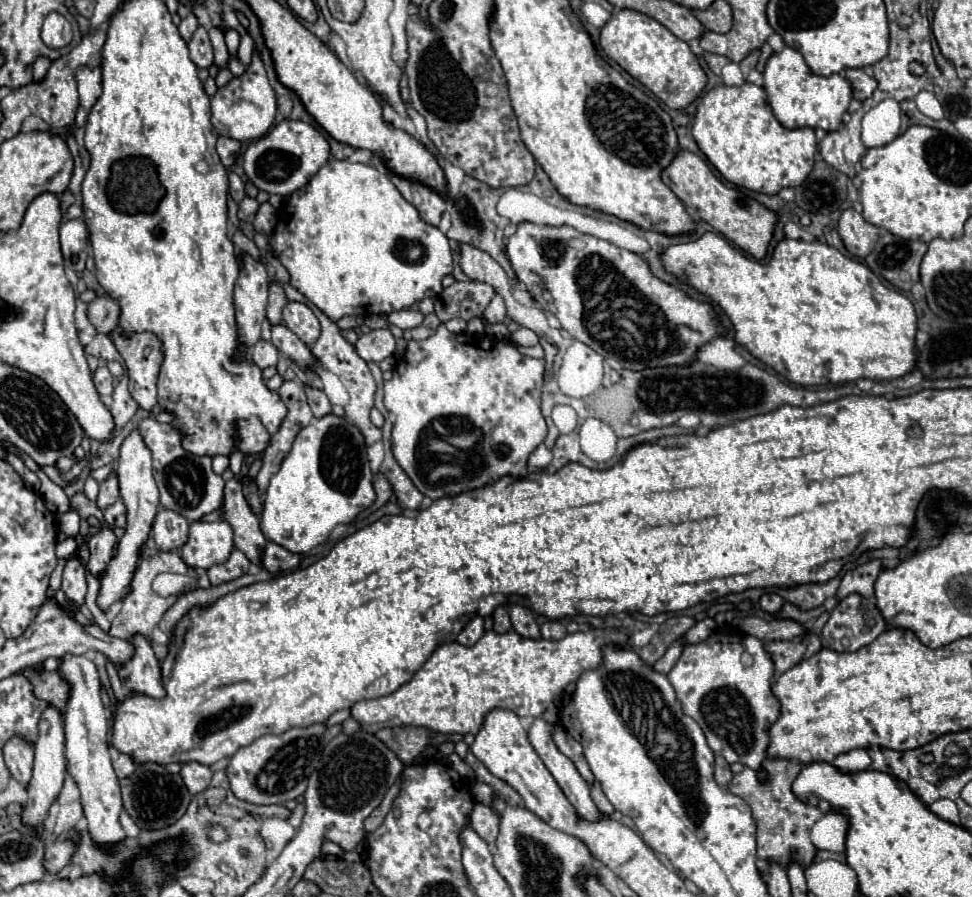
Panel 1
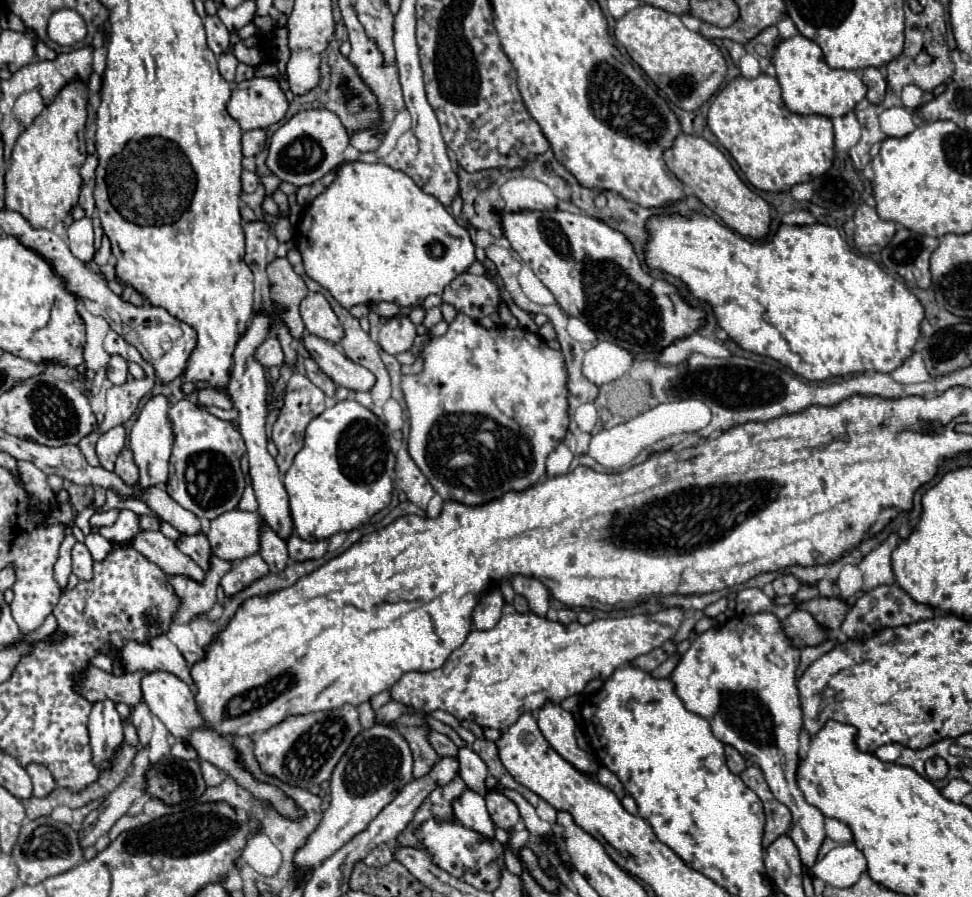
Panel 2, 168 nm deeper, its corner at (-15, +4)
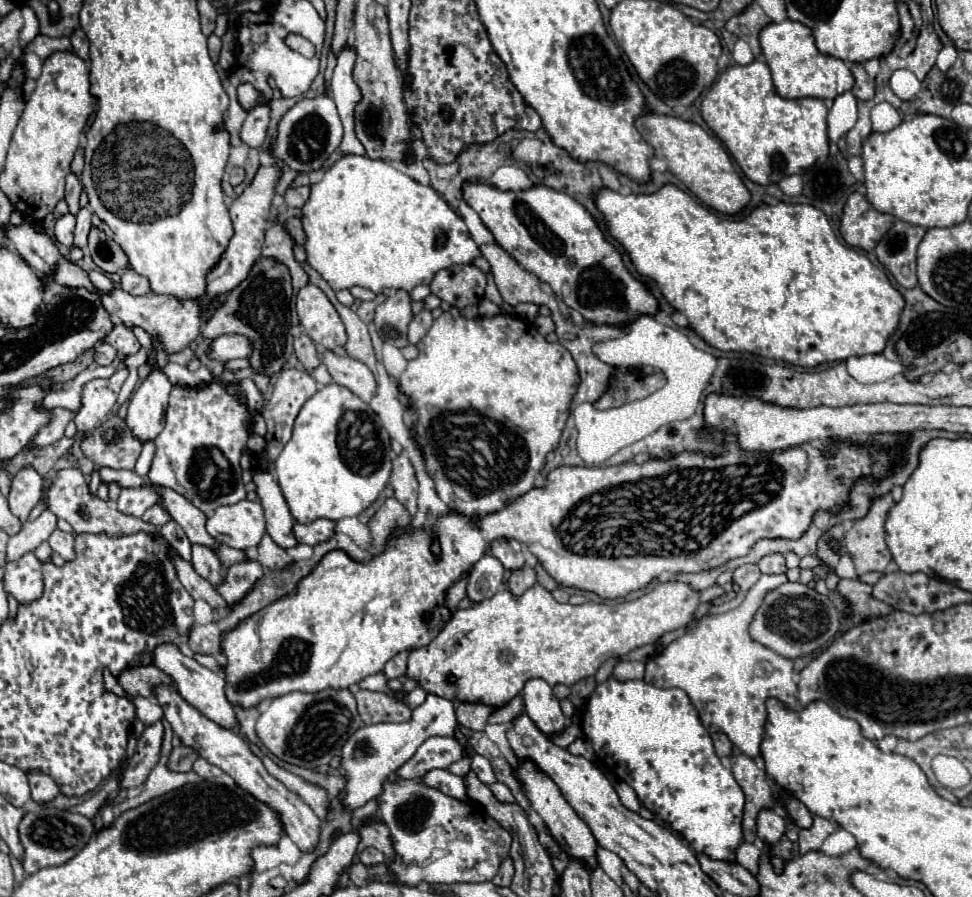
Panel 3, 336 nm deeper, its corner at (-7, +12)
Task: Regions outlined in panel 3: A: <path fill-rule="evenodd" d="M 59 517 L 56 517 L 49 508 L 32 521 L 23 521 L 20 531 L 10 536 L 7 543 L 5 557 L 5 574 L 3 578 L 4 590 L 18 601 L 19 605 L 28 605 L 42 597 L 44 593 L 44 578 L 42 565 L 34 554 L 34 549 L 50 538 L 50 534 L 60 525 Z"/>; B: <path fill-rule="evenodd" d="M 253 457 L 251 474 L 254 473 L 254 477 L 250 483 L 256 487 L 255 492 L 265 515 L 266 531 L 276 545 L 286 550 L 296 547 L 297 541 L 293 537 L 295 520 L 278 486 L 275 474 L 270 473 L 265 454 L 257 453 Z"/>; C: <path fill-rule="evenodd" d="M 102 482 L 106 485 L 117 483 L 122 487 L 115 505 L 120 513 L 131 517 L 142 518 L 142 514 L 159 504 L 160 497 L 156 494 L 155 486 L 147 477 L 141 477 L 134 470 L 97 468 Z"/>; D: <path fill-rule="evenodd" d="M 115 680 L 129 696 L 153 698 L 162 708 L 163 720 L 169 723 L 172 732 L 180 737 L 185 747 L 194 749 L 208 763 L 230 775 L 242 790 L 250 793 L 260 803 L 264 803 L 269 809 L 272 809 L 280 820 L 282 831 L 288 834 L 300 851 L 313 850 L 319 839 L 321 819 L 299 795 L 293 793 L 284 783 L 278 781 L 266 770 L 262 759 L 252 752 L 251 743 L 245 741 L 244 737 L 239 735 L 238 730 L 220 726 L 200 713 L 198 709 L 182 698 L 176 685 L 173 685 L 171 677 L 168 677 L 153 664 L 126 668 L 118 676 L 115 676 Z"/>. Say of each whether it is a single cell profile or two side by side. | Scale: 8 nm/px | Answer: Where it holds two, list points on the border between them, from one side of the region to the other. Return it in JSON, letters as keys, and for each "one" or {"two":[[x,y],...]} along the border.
{"A":{"two":[[33,552],[25,552],[16,560],[6,563]]},"B":"one","C":{"two":[[151,485],[137,487],[123,488]]},"D":{"two":[[172,684],[155,684],[152,687],[153,697]]}}

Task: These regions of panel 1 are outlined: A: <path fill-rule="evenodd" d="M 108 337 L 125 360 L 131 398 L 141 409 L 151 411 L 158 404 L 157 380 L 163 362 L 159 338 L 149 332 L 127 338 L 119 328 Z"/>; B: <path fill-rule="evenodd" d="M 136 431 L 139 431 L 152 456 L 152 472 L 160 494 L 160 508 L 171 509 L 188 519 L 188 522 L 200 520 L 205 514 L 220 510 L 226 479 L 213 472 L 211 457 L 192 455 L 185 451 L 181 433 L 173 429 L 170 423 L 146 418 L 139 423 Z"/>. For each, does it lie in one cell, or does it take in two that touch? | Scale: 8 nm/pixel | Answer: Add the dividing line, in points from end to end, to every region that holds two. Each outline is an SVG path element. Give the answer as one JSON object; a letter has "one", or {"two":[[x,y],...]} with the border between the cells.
{"A":"one","B":"one"}

